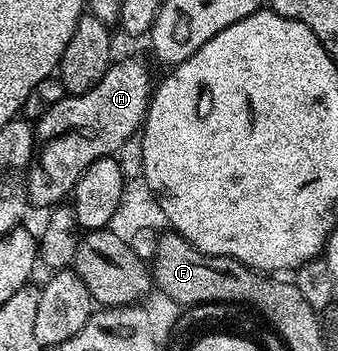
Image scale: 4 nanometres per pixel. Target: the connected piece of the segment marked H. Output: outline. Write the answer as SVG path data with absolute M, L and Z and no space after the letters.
M122 59L111 62L104 77L92 89L82 95L67 94L48 113L44 113L33 124L34 138L39 144L49 145L56 141L56 137L64 137L64 133L76 133L78 125L92 125L94 135L92 141L104 143L106 154L100 153L100 159L114 157L121 152L122 147L130 139L139 134L140 128L146 118L146 111L150 107L152 82L150 71L138 59Z

